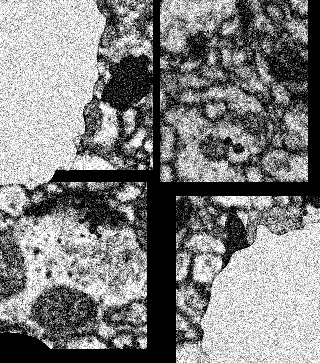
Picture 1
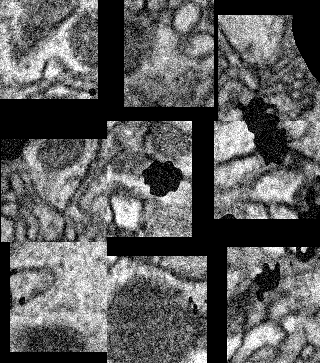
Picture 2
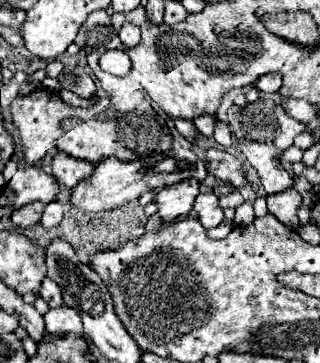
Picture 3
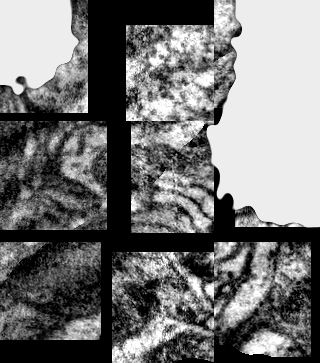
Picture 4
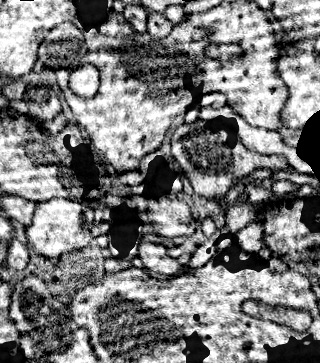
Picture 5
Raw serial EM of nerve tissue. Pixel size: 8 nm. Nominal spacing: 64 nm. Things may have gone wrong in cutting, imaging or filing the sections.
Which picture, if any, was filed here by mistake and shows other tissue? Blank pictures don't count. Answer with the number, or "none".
4

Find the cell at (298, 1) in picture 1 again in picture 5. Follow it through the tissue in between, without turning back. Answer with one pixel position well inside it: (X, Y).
(137, 16)

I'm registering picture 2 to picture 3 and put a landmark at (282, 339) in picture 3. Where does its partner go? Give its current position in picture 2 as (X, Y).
(41, 346)

